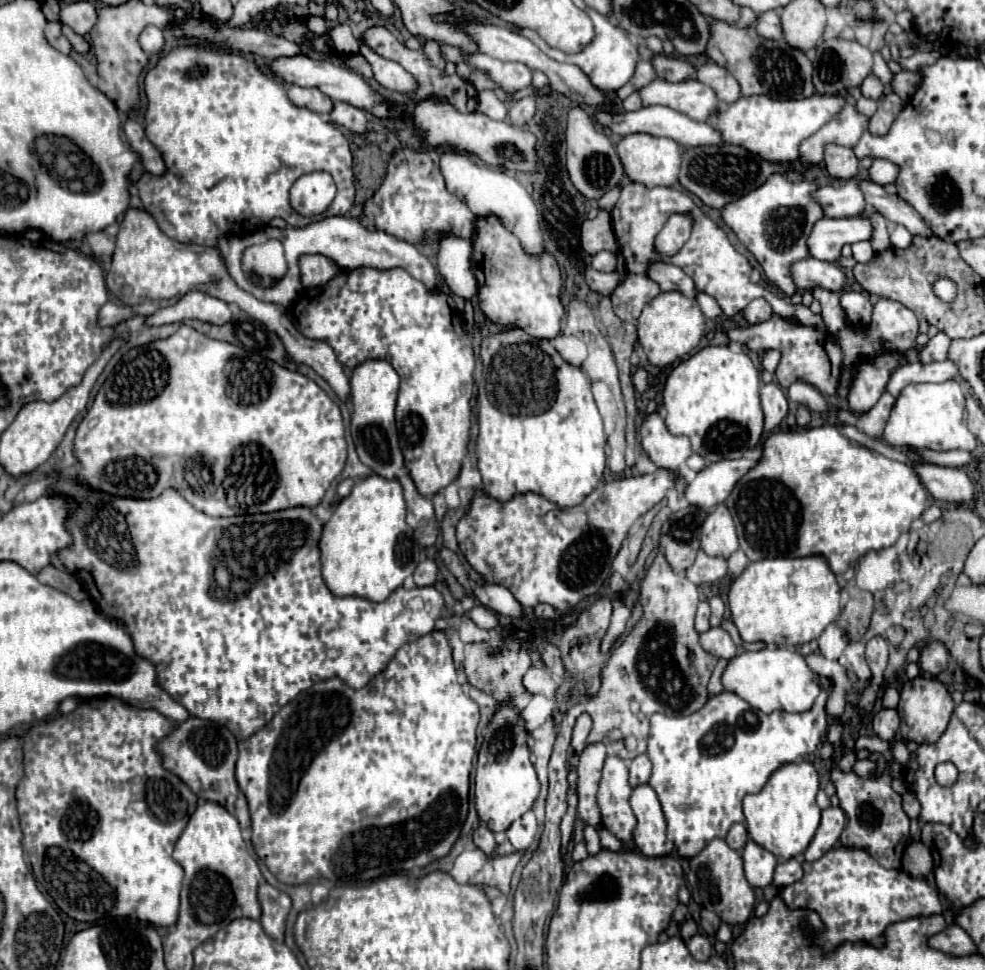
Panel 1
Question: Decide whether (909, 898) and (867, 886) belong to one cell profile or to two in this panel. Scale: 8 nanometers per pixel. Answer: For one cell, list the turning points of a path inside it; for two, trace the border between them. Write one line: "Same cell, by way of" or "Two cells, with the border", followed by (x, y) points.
Same cell, by way of (888, 892)

